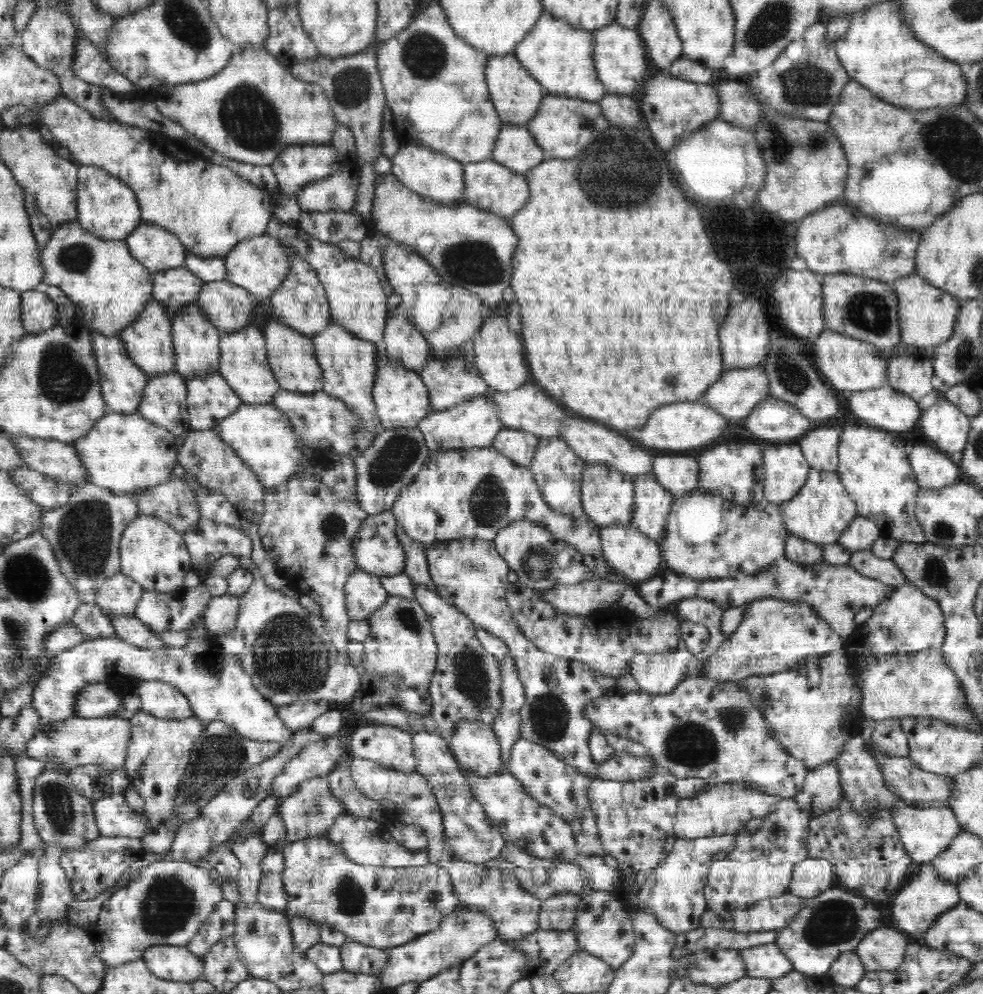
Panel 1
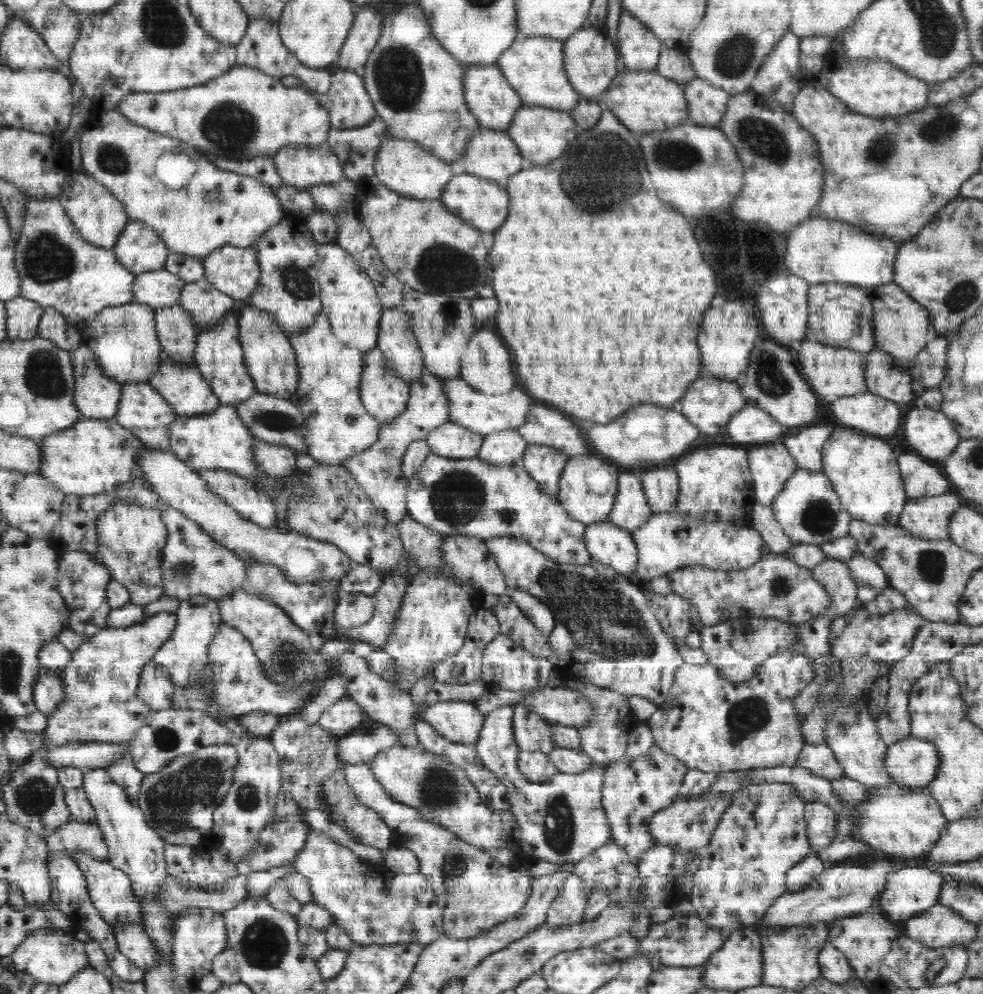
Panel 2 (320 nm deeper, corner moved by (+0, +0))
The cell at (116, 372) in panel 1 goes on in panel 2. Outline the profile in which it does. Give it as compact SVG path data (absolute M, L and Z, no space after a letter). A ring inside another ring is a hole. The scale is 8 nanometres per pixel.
M81 344L71 351L71 363L73 366L74 388L73 401L79 410L81 418L90 419L112 419L114 418L121 397L121 390L124 383L120 383L109 376L106 376L96 363L86 345Z

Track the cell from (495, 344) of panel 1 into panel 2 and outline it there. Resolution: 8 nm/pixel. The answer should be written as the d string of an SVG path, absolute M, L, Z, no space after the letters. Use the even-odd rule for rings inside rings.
M479 329L476 336L467 344L465 351L461 354L461 367L459 377L476 390L486 395L498 395L510 392L516 387L516 378L512 372L512 358L504 342L498 338L498 332L488 329Z

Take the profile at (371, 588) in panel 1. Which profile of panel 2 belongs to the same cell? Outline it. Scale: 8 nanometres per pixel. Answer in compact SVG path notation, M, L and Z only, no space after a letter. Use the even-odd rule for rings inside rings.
M340 590L335 611L335 624L351 632L352 628L366 624L375 612L376 599L372 595Z

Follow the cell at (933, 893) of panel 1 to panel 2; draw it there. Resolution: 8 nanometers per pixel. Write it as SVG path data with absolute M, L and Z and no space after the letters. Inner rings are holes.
M908 866L891 872L878 896L877 907L892 920L916 916L939 904L944 879L943 874L930 872L924 866Z

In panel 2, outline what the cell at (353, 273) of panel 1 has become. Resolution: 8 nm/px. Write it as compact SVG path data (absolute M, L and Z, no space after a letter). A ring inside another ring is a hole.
M324 244L317 248L322 311L328 315L332 332L338 341L366 352L377 346L384 307L378 298L375 284L359 265L358 256L359 253L352 256L340 244Z

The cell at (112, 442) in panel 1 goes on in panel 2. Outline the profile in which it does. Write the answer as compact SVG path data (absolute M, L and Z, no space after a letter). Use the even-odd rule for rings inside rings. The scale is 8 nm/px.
M80 418L70 428L41 439L39 474L56 484L64 495L99 495L134 480L144 481L139 454L146 448L128 429L112 419Z

